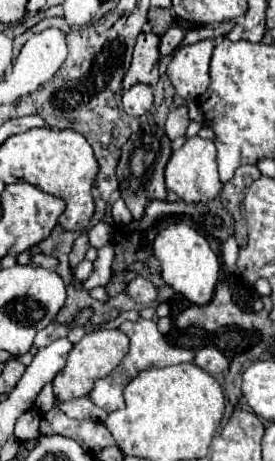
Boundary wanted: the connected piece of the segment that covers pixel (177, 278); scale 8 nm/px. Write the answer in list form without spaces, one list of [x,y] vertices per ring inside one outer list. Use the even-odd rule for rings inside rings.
[[[175,223],[163,229],[153,243],[153,253],[161,261],[161,273],[167,285],[171,285],[177,293],[185,295],[191,303],[201,305],[209,303],[215,291],[215,283],[219,279],[219,259],[211,251],[205,237],[201,237],[195,229],[185,223]]]

